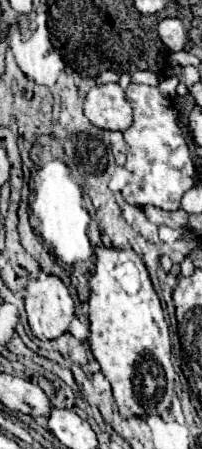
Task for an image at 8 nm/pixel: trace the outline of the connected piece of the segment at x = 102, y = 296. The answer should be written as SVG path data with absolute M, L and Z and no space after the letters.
M101 245L95 249L95 255L97 255L95 271L89 277L89 287L91 287L89 345L91 345L91 351L97 359L97 363L101 365L101 373L111 383L115 405L117 405L119 413L123 415L123 419L145 417L145 415L163 415L171 407L175 371L171 365L169 327L167 327L159 297L149 279L149 273L133 249L117 251L115 247L107 249Z

